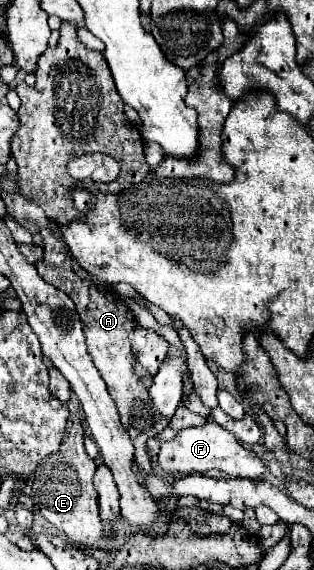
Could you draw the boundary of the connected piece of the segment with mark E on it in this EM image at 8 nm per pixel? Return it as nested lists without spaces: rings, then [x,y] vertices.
[[[75,421],[67,437],[63,439],[59,451],[51,453],[49,457],[43,459],[41,465],[37,465],[23,493],[29,493],[29,497],[39,507],[43,517],[55,529],[63,531],[69,541],[83,545],[97,545],[101,539],[105,539],[105,531],[99,517],[97,491],[93,487],[93,469],[97,469],[97,465],[93,459],[89,459],[83,447],[83,435],[85,435],[83,425]]]

